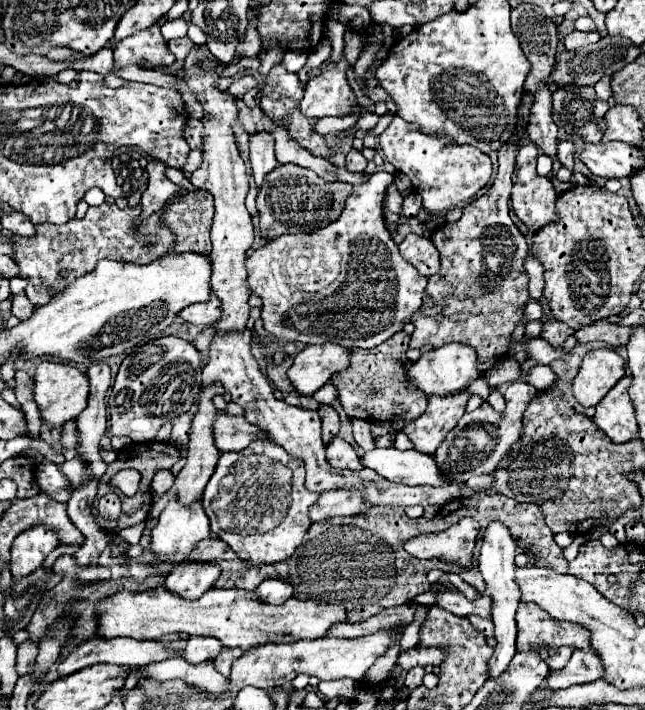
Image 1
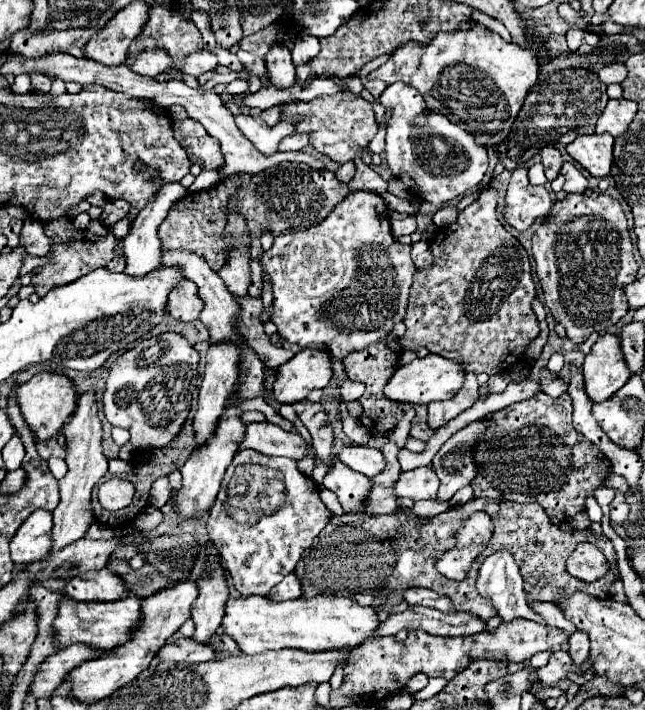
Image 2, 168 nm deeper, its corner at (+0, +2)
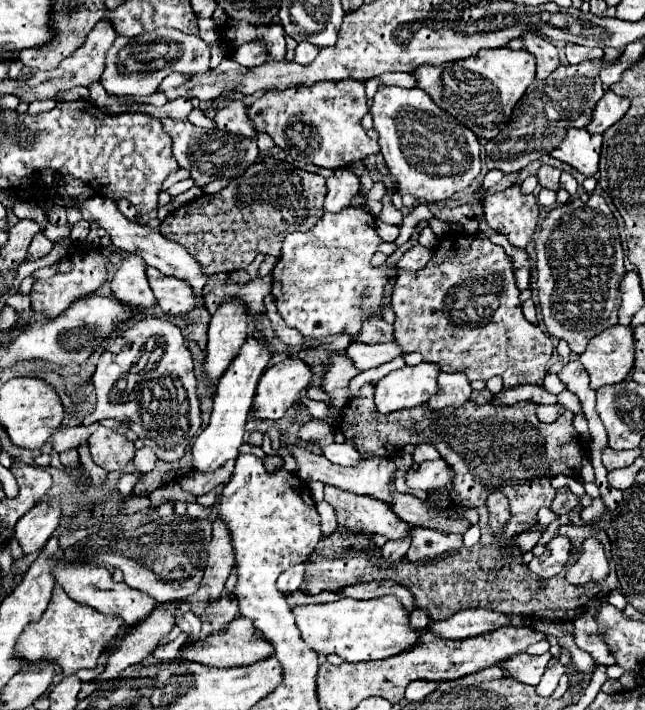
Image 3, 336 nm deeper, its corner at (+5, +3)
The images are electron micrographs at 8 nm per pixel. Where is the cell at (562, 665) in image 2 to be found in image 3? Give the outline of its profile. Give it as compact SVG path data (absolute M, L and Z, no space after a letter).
M518 653L518 655L512 655L510 659L506 659L504 663L500 663L500 667L504 671L508 671L508 675L512 679L516 679L518 683L538 685L548 661L550 661L550 653L540 655L540 657L532 657L528 653Z

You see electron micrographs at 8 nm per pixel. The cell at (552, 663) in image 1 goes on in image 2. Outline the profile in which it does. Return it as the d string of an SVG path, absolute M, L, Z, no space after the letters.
M573 632L569 638L569 656L573 658L575 664L583 664L587 654L589 654L589 636L585 632Z

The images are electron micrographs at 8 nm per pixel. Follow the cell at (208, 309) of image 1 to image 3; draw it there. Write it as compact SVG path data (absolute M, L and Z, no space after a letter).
M146 267L146 277L160 309L166 315L184 315L196 307L196 297L186 281L168 277L152 267Z

